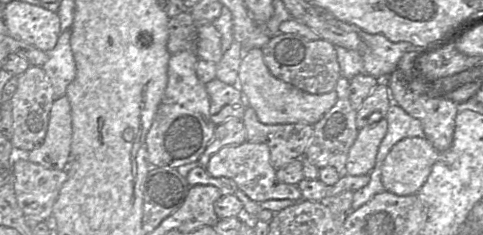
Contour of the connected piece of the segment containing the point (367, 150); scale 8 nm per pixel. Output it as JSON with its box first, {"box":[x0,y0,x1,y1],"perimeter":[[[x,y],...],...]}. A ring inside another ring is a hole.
{"box":[346,118,387,176],"perimeter":[[[383,118],[358,131],[347,156],[346,171],[348,175],[360,176],[372,171],[379,145],[387,133],[387,125],[386,118]]]}

